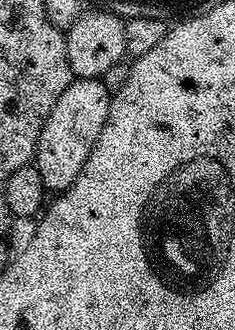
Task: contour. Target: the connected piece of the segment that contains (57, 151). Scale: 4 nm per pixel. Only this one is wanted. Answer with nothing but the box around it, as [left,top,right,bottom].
[34,77,113,192]

